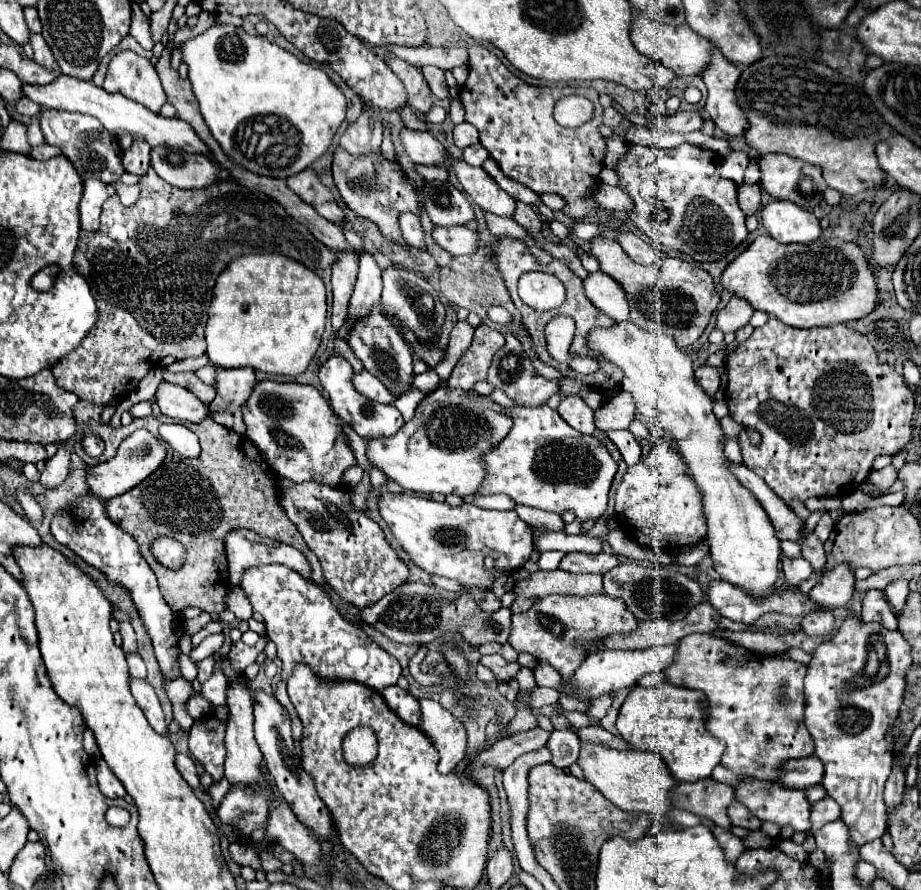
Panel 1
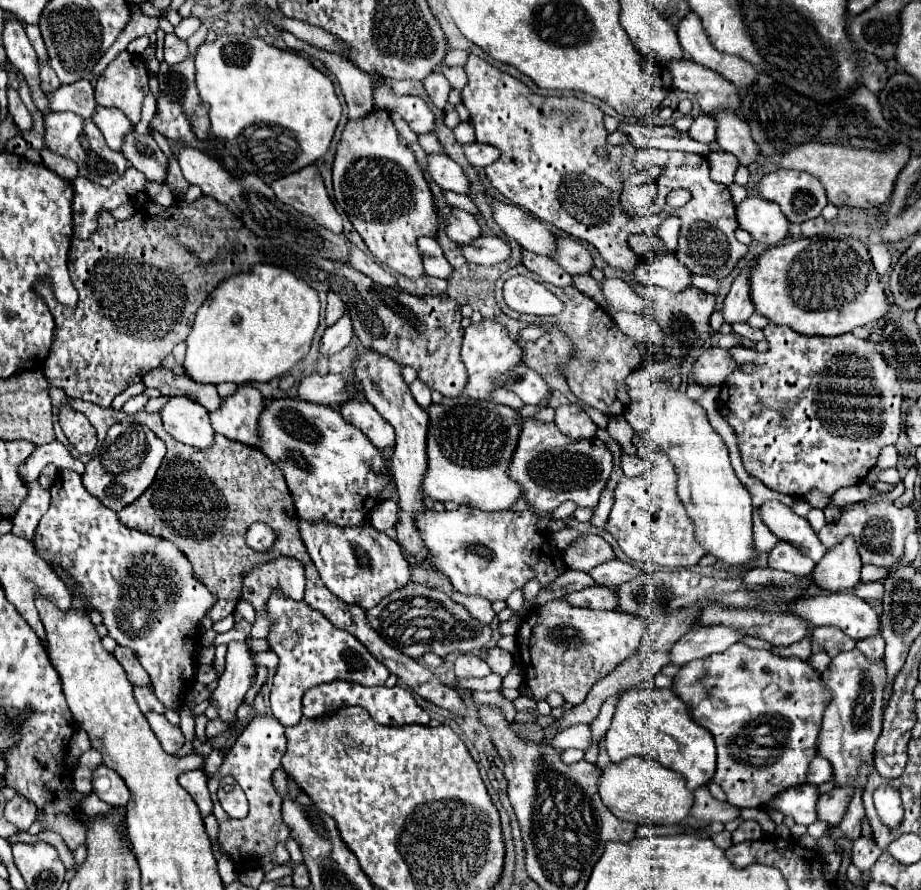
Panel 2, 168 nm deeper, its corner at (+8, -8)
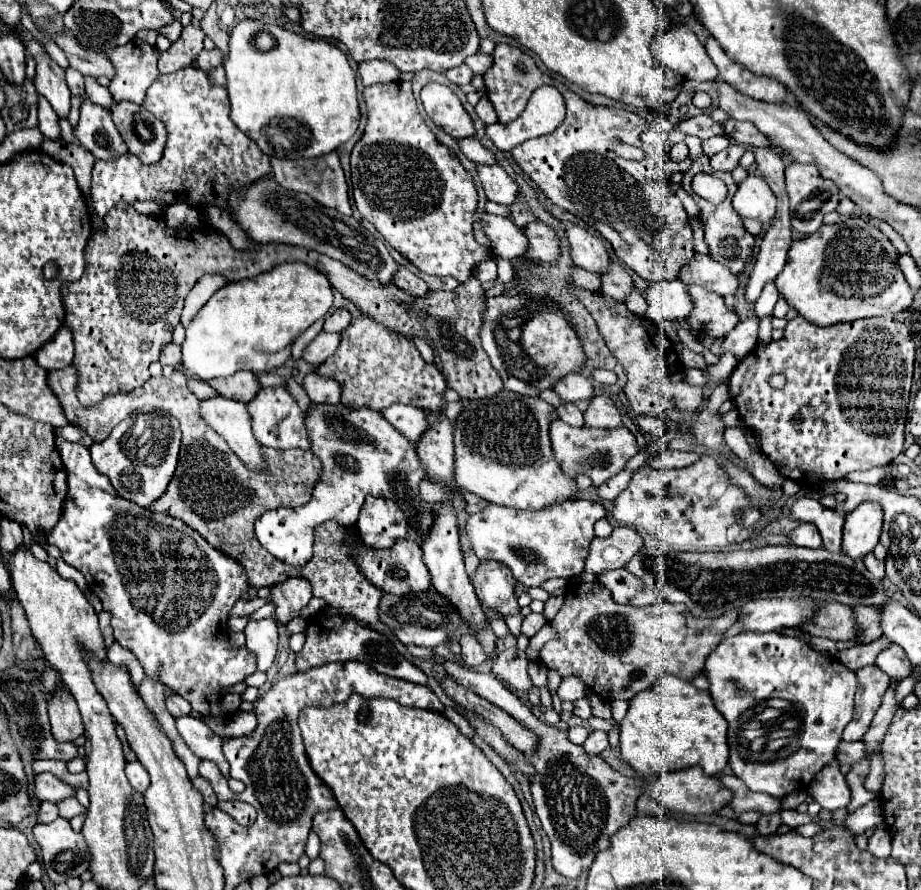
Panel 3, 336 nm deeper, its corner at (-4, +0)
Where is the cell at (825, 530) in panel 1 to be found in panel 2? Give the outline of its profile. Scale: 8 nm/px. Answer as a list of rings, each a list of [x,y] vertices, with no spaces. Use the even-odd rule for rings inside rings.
[[[819,508],[811,510],[811,512],[809,512],[809,516],[807,516],[807,520],[809,520],[809,524],[813,526],[813,530],[815,530],[815,532],[819,532],[819,530],[827,524],[827,520],[825,520],[825,516],[823,516],[823,510],[819,510]]]

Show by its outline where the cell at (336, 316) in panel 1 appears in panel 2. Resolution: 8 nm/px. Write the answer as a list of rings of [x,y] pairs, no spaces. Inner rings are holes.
[[[329,292],[329,294],[327,294],[327,314],[325,314],[327,326],[333,326],[333,324],[341,318],[343,312],[345,312],[343,300],[341,300],[339,296],[335,296],[335,292]]]

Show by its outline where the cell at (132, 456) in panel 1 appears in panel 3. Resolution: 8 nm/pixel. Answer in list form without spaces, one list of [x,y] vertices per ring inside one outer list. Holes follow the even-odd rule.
[[[143,408],[119,422],[107,440],[91,446],[91,458],[101,474],[109,476],[113,488],[139,506],[151,506],[167,490],[177,466],[181,430],[175,416],[157,408]]]

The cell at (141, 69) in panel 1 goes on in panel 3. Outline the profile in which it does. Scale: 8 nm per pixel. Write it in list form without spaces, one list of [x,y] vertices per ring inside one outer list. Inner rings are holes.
[[[139,38],[117,46],[111,54],[111,62],[117,70],[115,78],[109,84],[113,100],[131,100],[135,104],[141,104],[147,88],[159,76],[157,58],[159,52]]]

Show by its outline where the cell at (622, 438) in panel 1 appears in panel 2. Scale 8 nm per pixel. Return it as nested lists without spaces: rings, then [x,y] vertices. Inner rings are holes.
[[[621,454],[621,468],[623,468],[625,476],[637,476],[637,474],[641,474],[641,472],[647,470],[647,464],[639,456]]]

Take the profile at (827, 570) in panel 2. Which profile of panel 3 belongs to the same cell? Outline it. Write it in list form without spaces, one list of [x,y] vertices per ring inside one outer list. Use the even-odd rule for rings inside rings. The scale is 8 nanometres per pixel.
[[[863,502],[845,518],[843,554],[849,558],[865,558],[879,542],[883,524],[883,508],[875,502]]]

